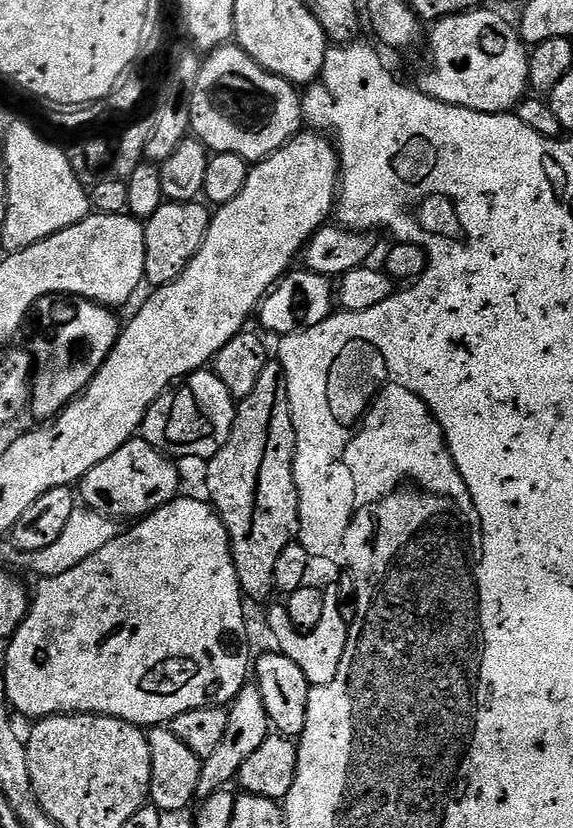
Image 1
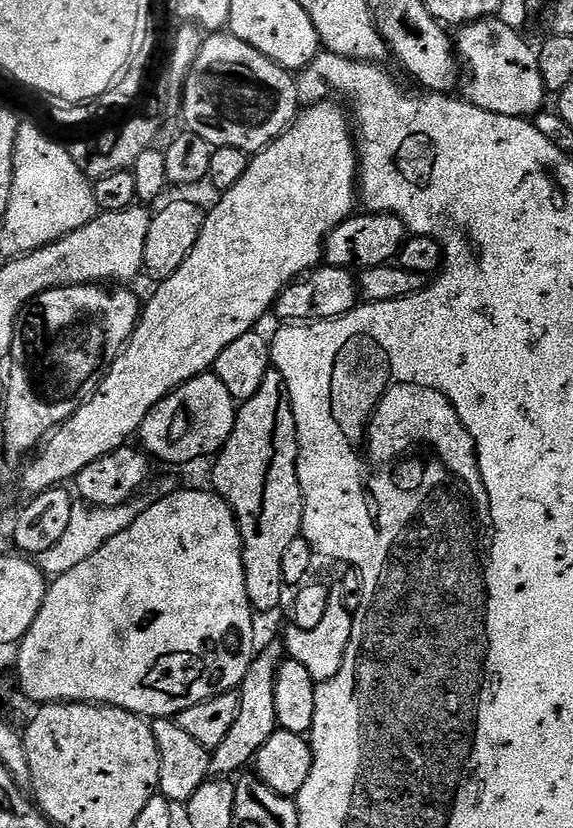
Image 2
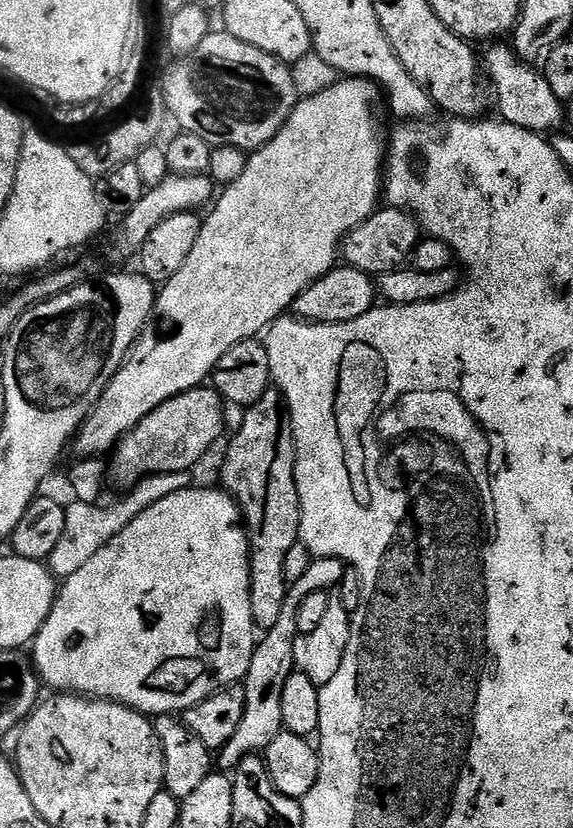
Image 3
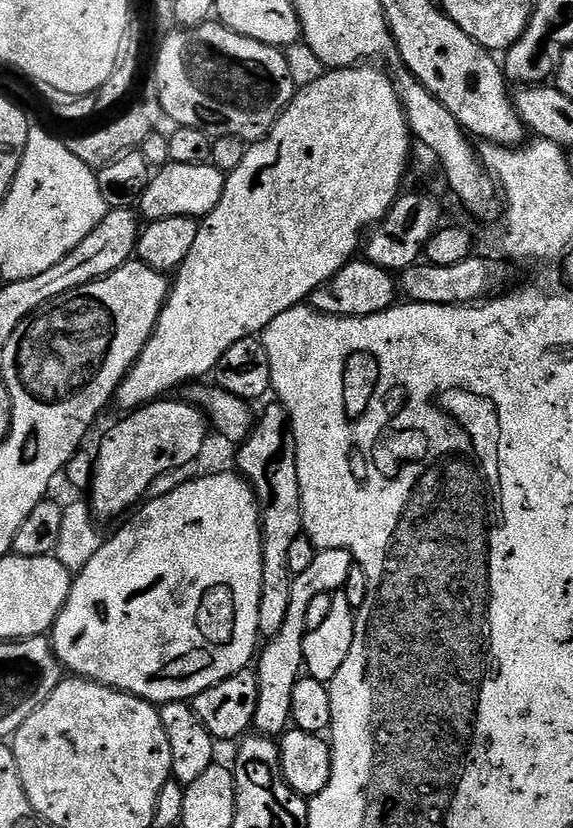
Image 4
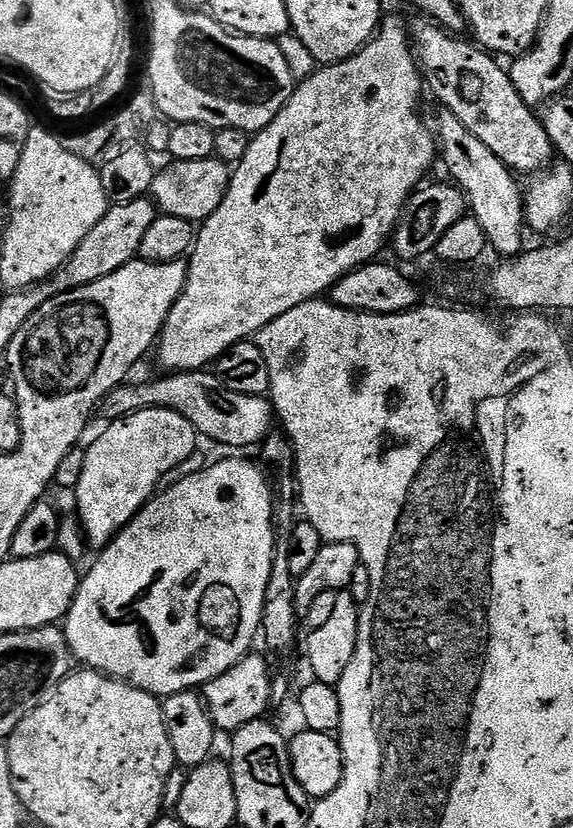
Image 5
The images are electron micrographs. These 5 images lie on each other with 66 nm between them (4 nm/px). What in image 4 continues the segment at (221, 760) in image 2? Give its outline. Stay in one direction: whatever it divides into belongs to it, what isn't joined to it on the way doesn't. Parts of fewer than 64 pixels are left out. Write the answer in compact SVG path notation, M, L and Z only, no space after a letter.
M321 548L317 551L314 562L302 574L292 581L290 590L290 607L286 609L286 622L282 622L282 630L267 641L268 644L259 649L258 659L254 664L256 681L258 682L258 710L254 710L254 728L261 736L279 738L288 731L292 719L290 710L290 694L294 694L294 686L302 679L304 666L304 615L313 598L318 594L341 591L350 578L350 570L354 567L352 555L346 550L330 550Z

